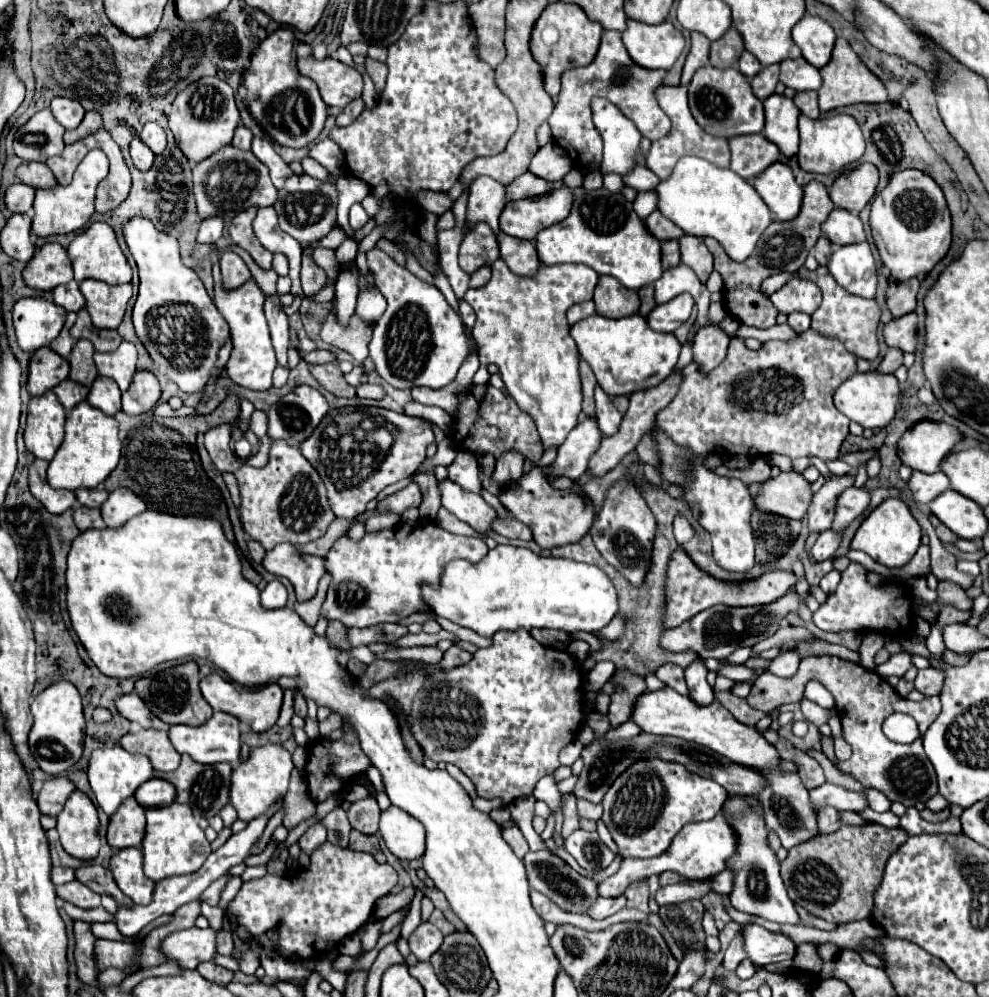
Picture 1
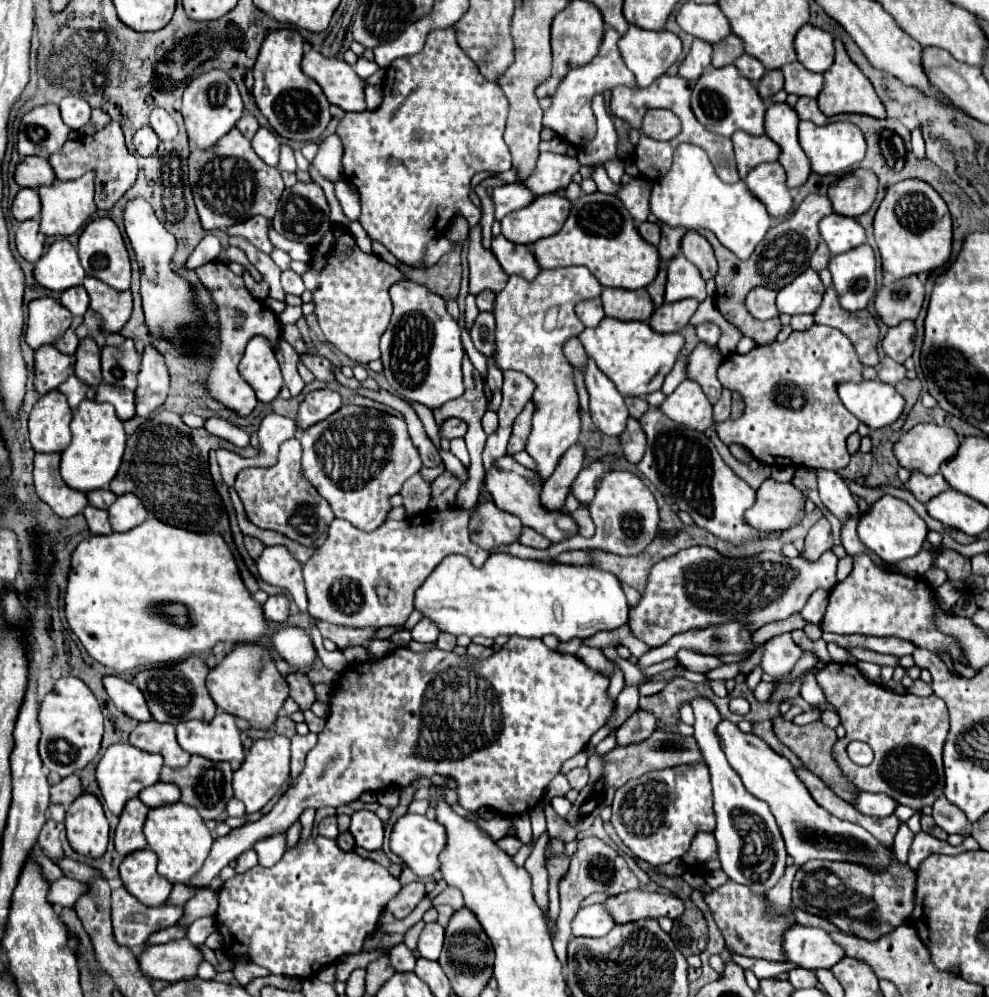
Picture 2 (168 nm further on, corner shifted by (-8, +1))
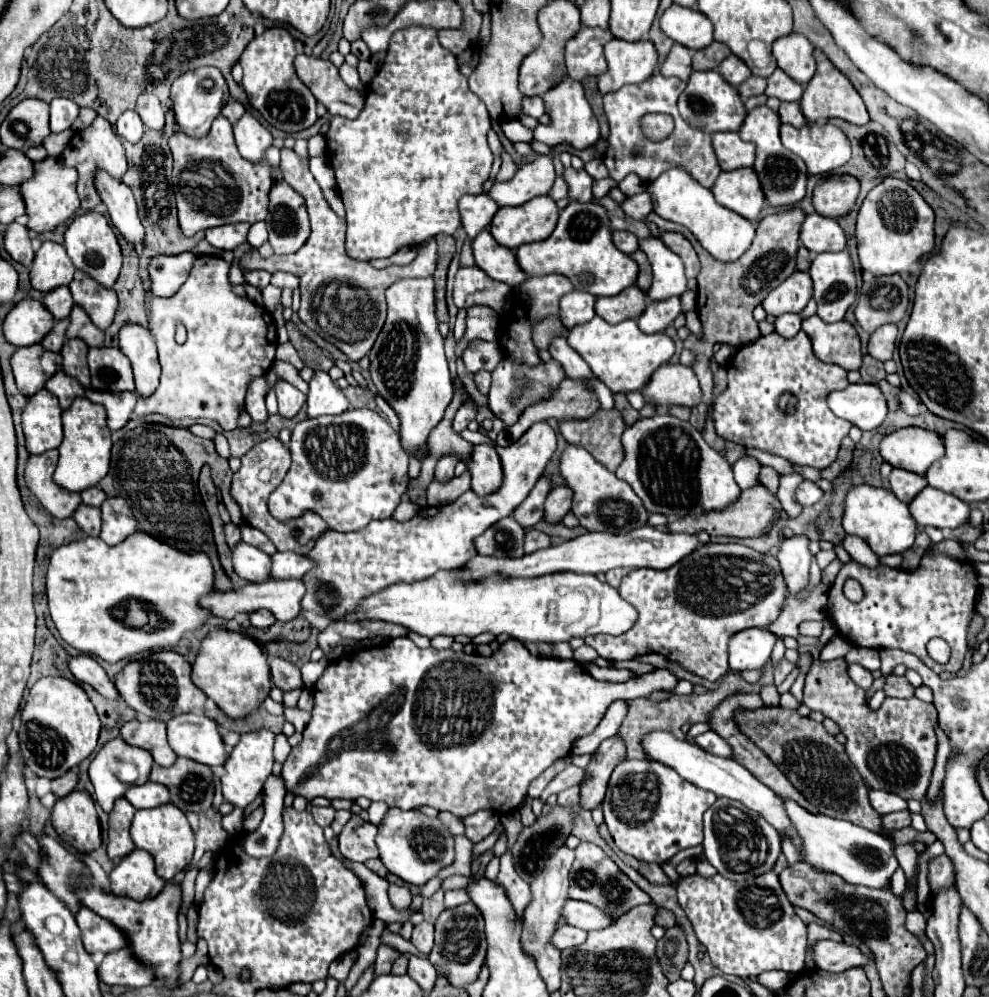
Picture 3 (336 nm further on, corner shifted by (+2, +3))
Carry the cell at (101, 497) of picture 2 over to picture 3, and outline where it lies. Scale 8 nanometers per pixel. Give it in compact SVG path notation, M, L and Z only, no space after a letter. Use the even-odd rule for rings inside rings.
M96 485L96 487L90 487L90 489L86 489L86 491L82 491L80 495L82 495L82 501L84 501L86 505L92 505L92 507L100 507L102 501L106 499L106 493L104 493L98 485Z

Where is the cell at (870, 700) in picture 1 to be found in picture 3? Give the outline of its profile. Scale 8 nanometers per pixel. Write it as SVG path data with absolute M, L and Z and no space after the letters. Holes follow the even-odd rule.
M814 659L806 675L804 705L810 711L820 711L822 715L838 723L838 727L848 739L846 751L850 755L850 761L858 767L870 789L890 791L904 799L924 799L930 785L936 755L934 723L938 721L938 715L934 705L924 703L916 697L886 697L878 711L870 711L864 703L864 689L860 689L848 675L846 659Z

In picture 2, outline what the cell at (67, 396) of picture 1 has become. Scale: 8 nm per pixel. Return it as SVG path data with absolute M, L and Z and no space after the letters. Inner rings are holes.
M72 375L68 381L64 381L64 385L60 385L60 391L68 397L68 405L70 405L72 411L78 409L80 401L84 401L84 399L94 399L94 389L88 387L88 385L84 385L84 383L82 383L78 377L74 377L74 375Z

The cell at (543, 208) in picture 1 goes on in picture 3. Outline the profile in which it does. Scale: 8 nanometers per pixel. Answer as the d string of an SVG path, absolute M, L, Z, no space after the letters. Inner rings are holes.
M534 197L522 207L500 207L490 223L496 243L516 251L530 241L544 241L552 235L558 221L558 207L548 197Z

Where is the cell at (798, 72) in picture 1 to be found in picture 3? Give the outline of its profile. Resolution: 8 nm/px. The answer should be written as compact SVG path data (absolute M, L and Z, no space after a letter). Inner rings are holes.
M776 69L770 77L768 77L768 87L764 91L764 95L768 97L776 97L780 101L788 101L788 103L796 103L802 97L802 85L794 83L794 79L790 79L788 75L784 75L784 71Z

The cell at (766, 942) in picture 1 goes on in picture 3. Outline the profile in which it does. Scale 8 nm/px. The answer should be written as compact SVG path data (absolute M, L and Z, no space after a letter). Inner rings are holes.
M818 941L814 945L814 961L818 969L842 973L852 967L866 967L870 957L864 955L858 945L836 943L836 941Z

